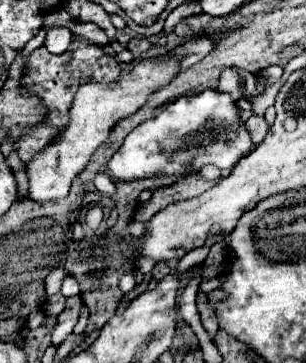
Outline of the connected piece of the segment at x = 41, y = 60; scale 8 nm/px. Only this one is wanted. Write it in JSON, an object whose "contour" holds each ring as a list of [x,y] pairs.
{"contour":[[[71,41],[69,49],[61,55],[53,55],[49,53],[45,47],[39,47],[31,53],[29,57],[29,63],[27,63],[27,71],[21,79],[21,83],[27,83],[27,85],[39,85],[39,97],[43,99],[43,103],[51,109],[65,109],[69,107],[71,109],[71,103],[73,103],[73,97],[77,93],[77,87],[83,85],[83,83],[89,83],[93,81],[91,79],[91,61],[93,61],[93,47],[97,45],[87,45],[83,41]]]}

